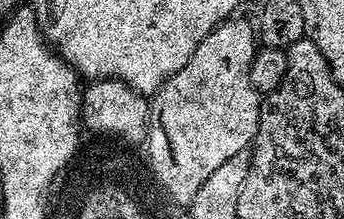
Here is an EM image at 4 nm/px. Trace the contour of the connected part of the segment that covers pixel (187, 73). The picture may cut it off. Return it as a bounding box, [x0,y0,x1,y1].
[149,18,262,203]

